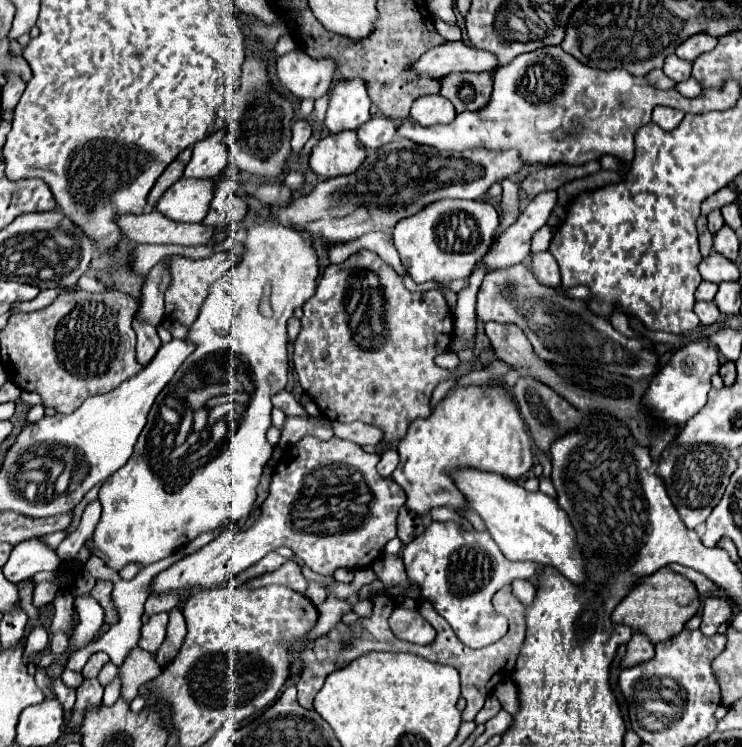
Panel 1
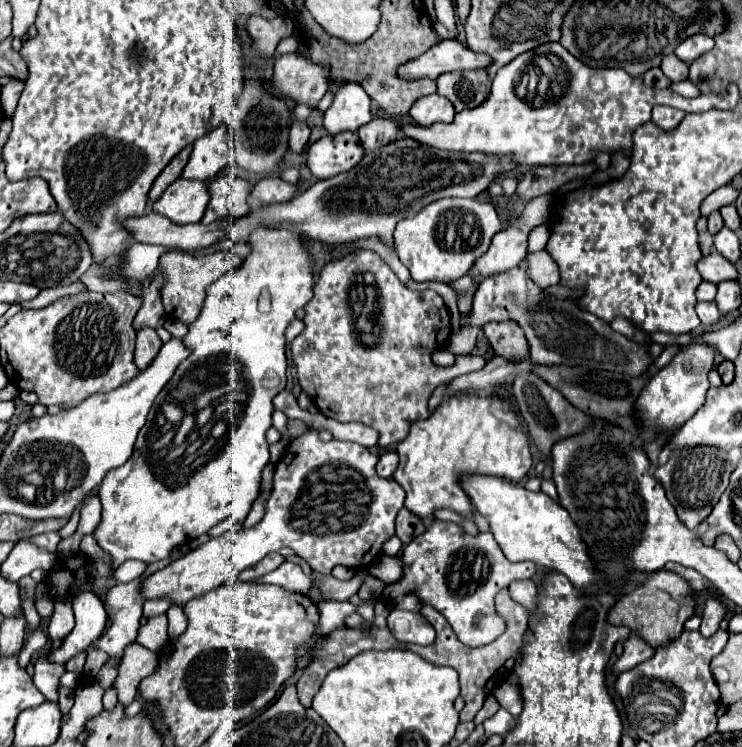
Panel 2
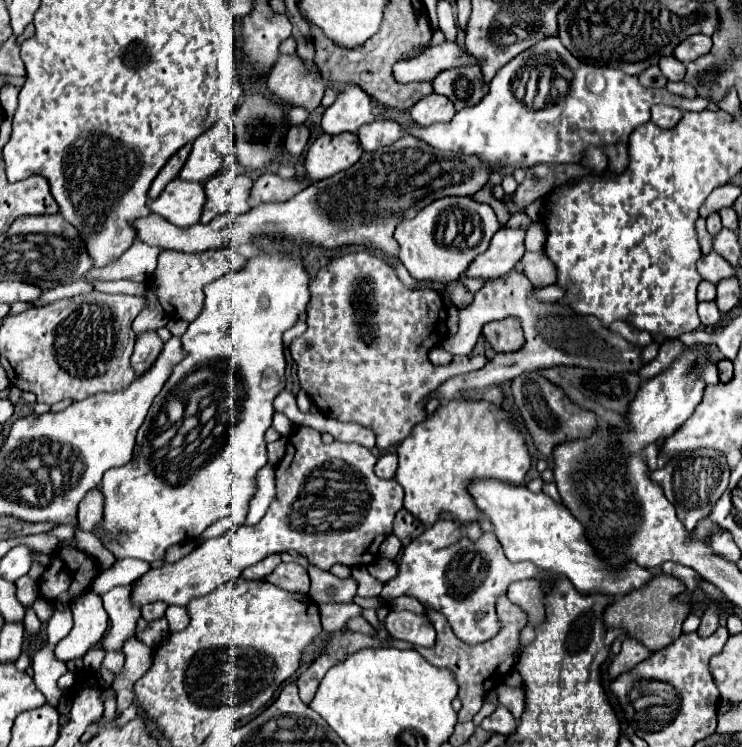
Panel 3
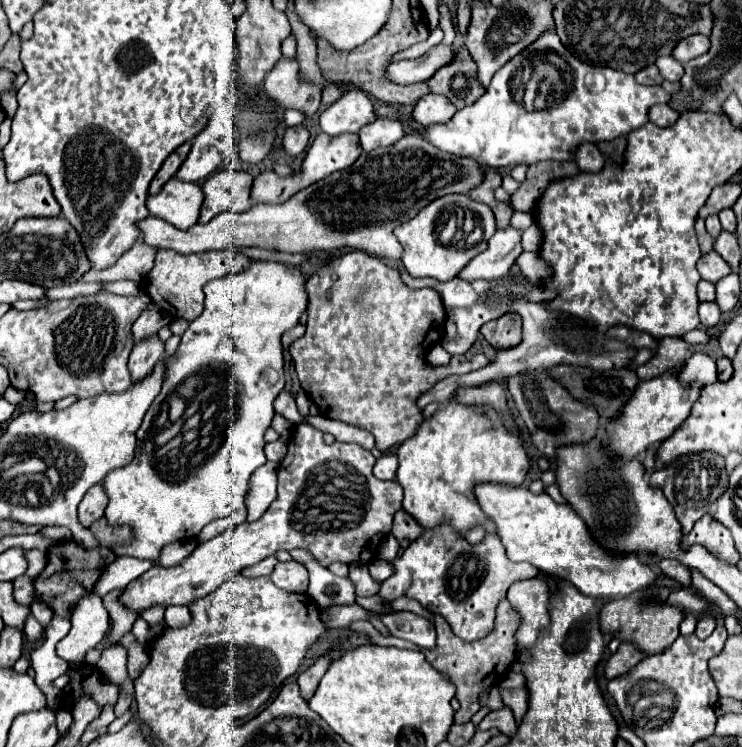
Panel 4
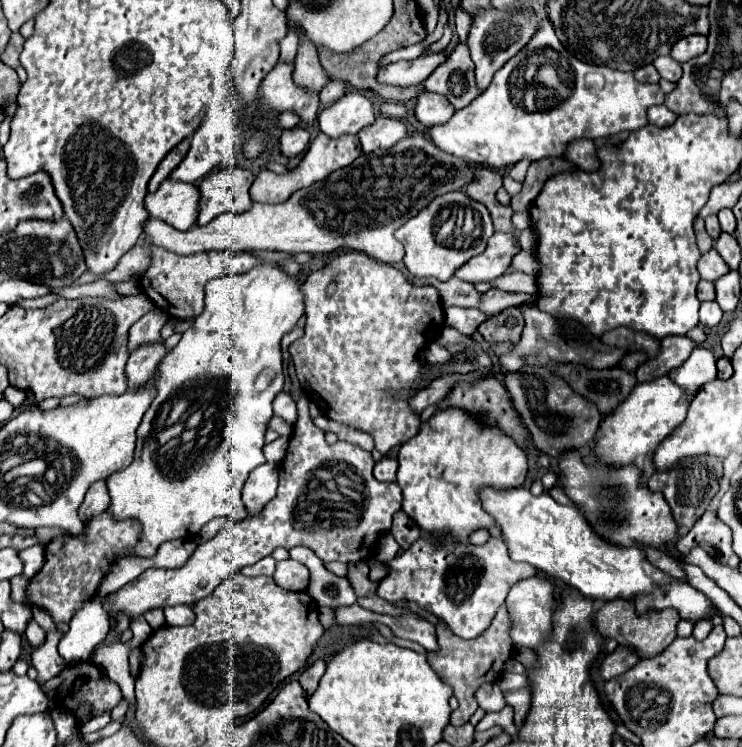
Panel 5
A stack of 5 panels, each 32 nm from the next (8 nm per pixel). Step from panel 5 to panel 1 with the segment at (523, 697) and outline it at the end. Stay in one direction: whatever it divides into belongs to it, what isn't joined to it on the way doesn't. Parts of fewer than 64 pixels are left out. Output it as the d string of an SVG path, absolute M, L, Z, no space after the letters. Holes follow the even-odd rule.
M500 682L496 688L494 688L494 696L500 700L502 708L510 714L516 714L518 712L518 690L514 686L514 682Z

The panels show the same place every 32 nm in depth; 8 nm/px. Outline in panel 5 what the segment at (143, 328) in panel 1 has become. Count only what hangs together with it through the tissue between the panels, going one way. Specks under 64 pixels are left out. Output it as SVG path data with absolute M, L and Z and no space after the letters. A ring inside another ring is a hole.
M146 344L132 352L126 364L128 390L140 390L142 386L146 386L164 356L166 356L164 344Z

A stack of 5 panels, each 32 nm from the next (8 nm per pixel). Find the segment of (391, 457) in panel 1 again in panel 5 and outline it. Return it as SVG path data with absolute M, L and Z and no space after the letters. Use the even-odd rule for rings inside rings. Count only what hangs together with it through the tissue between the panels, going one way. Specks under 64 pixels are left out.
M384 456L380 462L376 462L374 466L374 478L380 482L396 482L396 470L398 470L398 462L396 458L388 458Z

